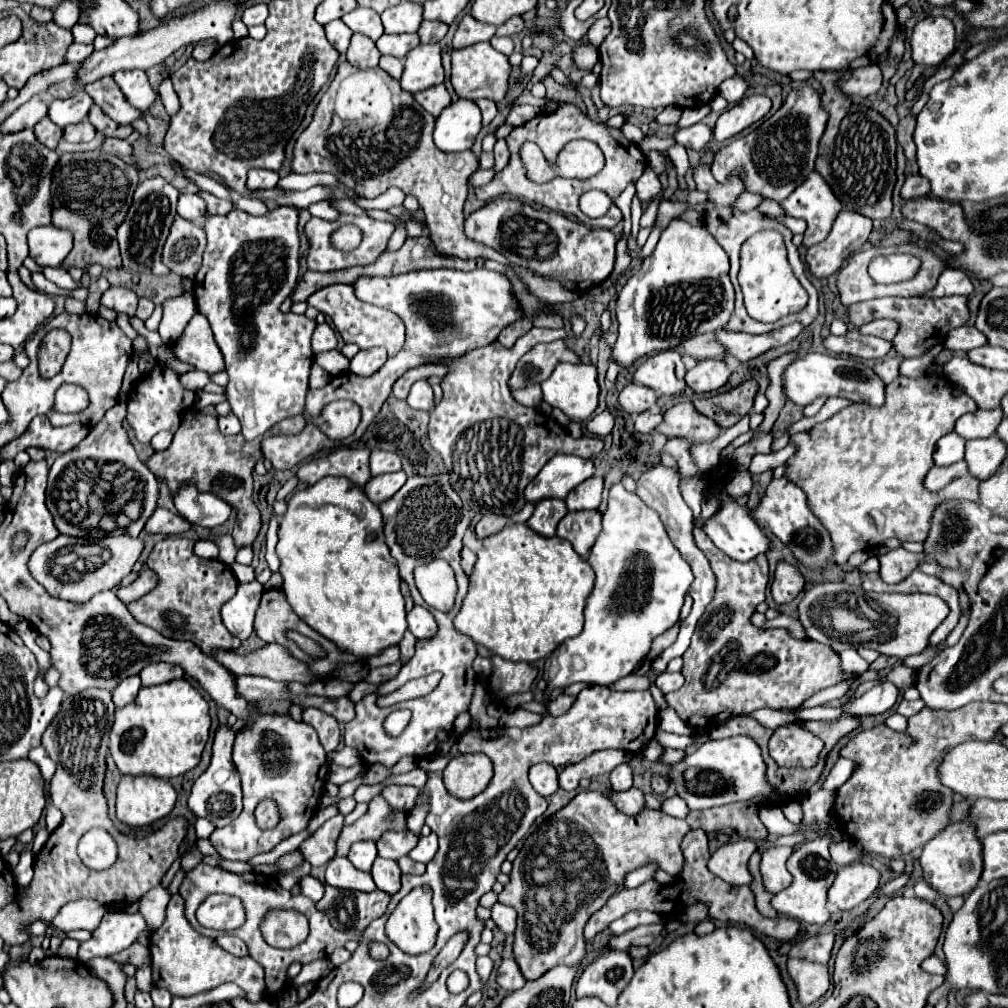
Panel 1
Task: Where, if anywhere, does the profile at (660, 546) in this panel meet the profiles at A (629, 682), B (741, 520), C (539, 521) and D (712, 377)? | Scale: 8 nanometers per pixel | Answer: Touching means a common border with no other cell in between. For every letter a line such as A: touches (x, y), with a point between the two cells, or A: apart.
A: touches (619, 679)
B: apart
C: apart
D: apart

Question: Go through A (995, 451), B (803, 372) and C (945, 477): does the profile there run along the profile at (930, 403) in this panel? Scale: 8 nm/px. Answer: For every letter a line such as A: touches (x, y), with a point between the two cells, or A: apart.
A: touches (974, 476)
B: touches (871, 403)
C: touches (942, 488)

